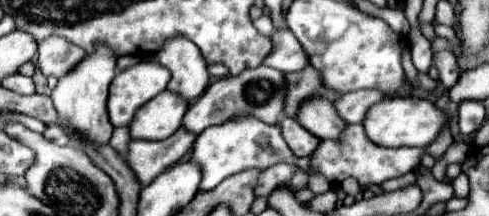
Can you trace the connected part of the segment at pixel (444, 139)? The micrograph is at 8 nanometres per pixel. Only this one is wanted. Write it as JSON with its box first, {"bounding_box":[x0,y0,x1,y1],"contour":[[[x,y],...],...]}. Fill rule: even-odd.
{"bounding_box":[311,124,453,188],"contour":[[[353,124],[353,126],[347,126],[343,130],[343,134],[341,134],[341,138],[337,142],[321,140],[319,150],[313,152],[311,168],[319,170],[333,184],[339,184],[347,176],[355,176],[359,180],[361,188],[365,188],[367,184],[381,184],[383,180],[397,178],[397,176],[403,176],[403,174],[411,172],[419,164],[419,158],[421,158],[423,152],[431,154],[433,158],[439,158],[447,150],[447,146],[453,142],[453,136],[451,136],[449,128],[443,128],[441,134],[437,136],[437,140],[433,144],[429,144],[427,148],[387,148],[387,146],[377,146],[375,142],[369,142],[369,138],[365,138],[363,132],[365,132],[363,124]]]}

